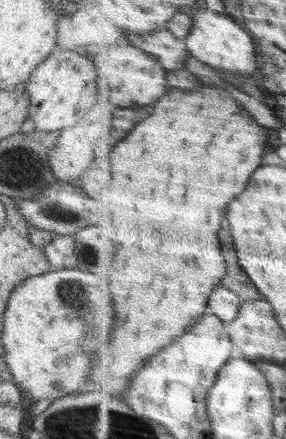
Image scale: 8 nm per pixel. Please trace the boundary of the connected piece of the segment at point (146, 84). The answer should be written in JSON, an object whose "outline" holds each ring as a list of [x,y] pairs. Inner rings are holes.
{"outline":[[[118,44],[116,50],[96,54],[94,58],[96,66],[96,76],[102,84],[102,100],[108,100],[108,80],[112,80],[112,102],[122,106],[122,108],[132,108],[136,104],[146,106],[158,102],[164,94],[170,92],[168,86],[168,69],[159,61],[156,56],[148,56],[138,48],[132,46],[122,46]]]}

